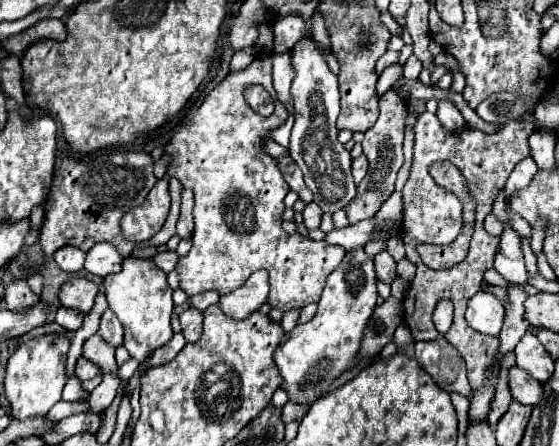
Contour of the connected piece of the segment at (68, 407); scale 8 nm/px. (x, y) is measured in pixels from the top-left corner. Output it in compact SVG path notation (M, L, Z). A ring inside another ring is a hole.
M60 400L46 414L46 418L52 420L52 422L58 422L62 418L68 418L68 416L74 416L74 414L82 414L82 412L88 412L88 410L90 410L90 404L88 402L64 402L64 400Z

